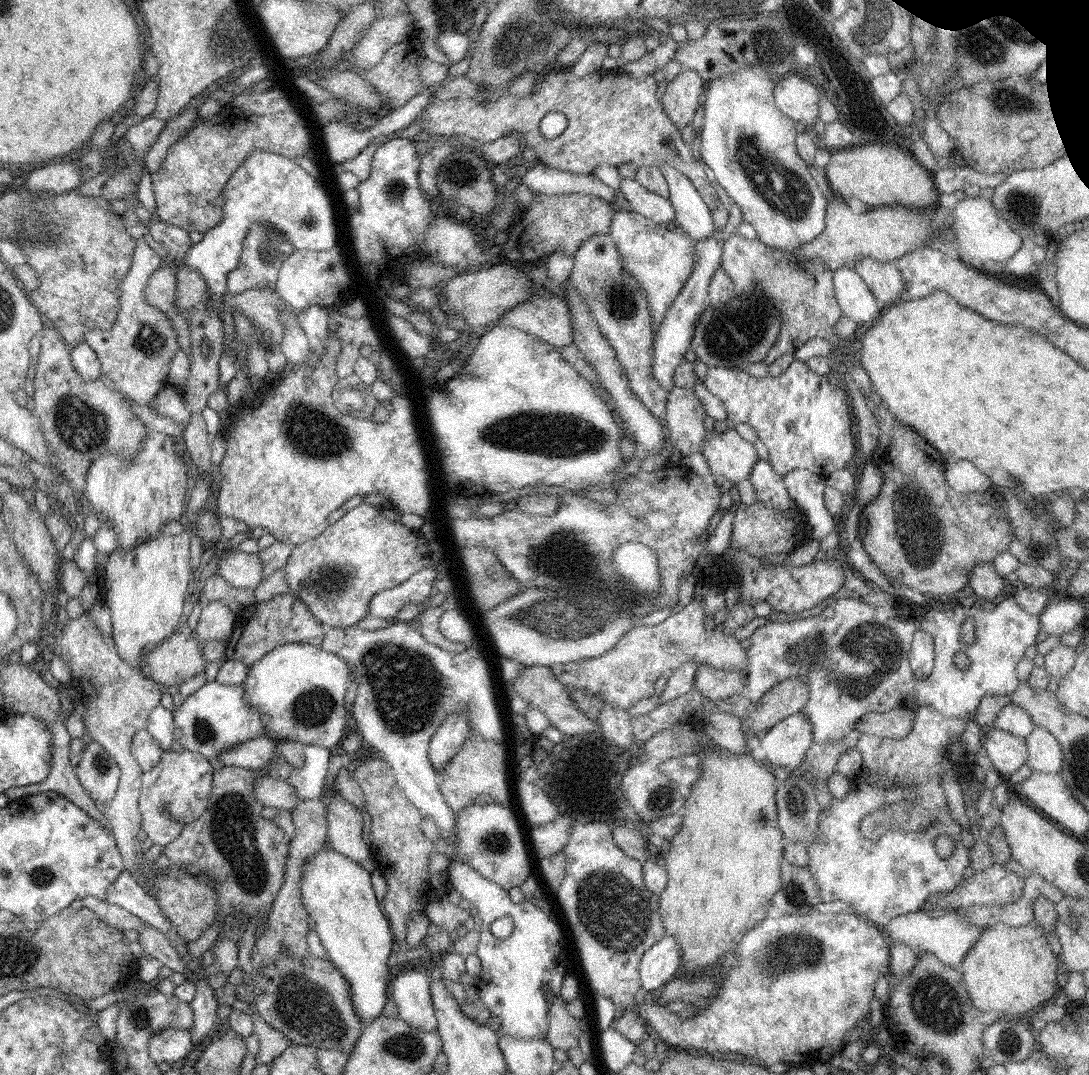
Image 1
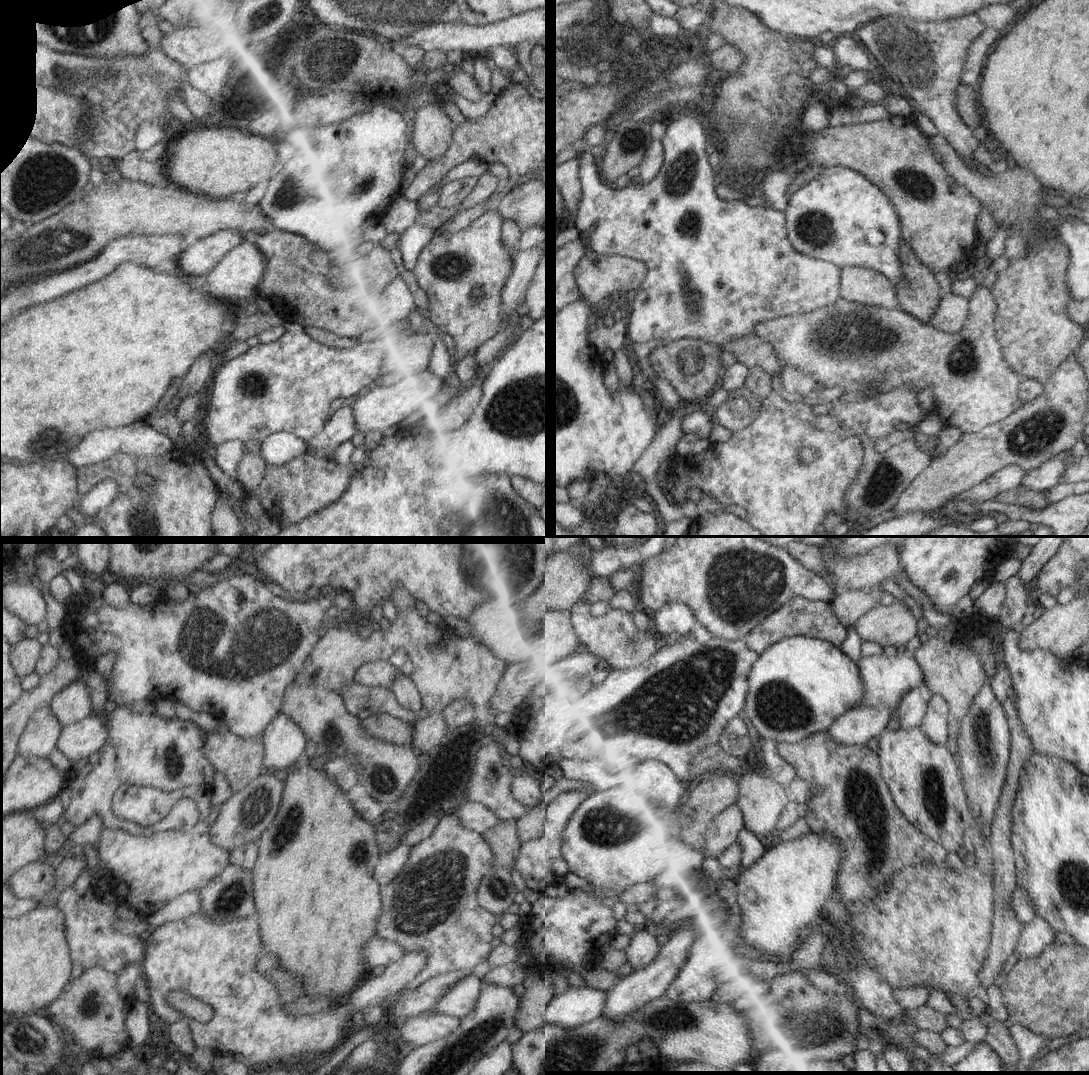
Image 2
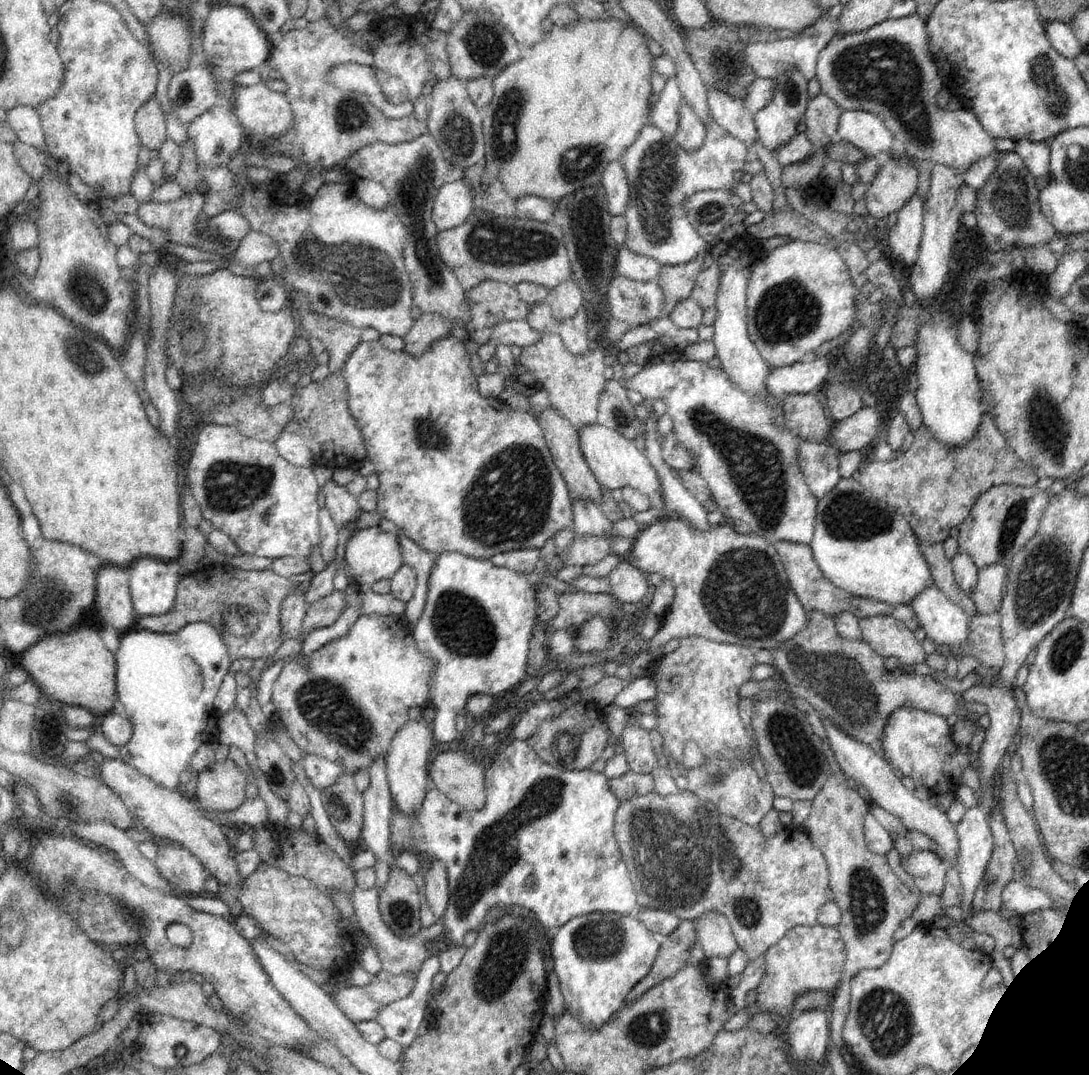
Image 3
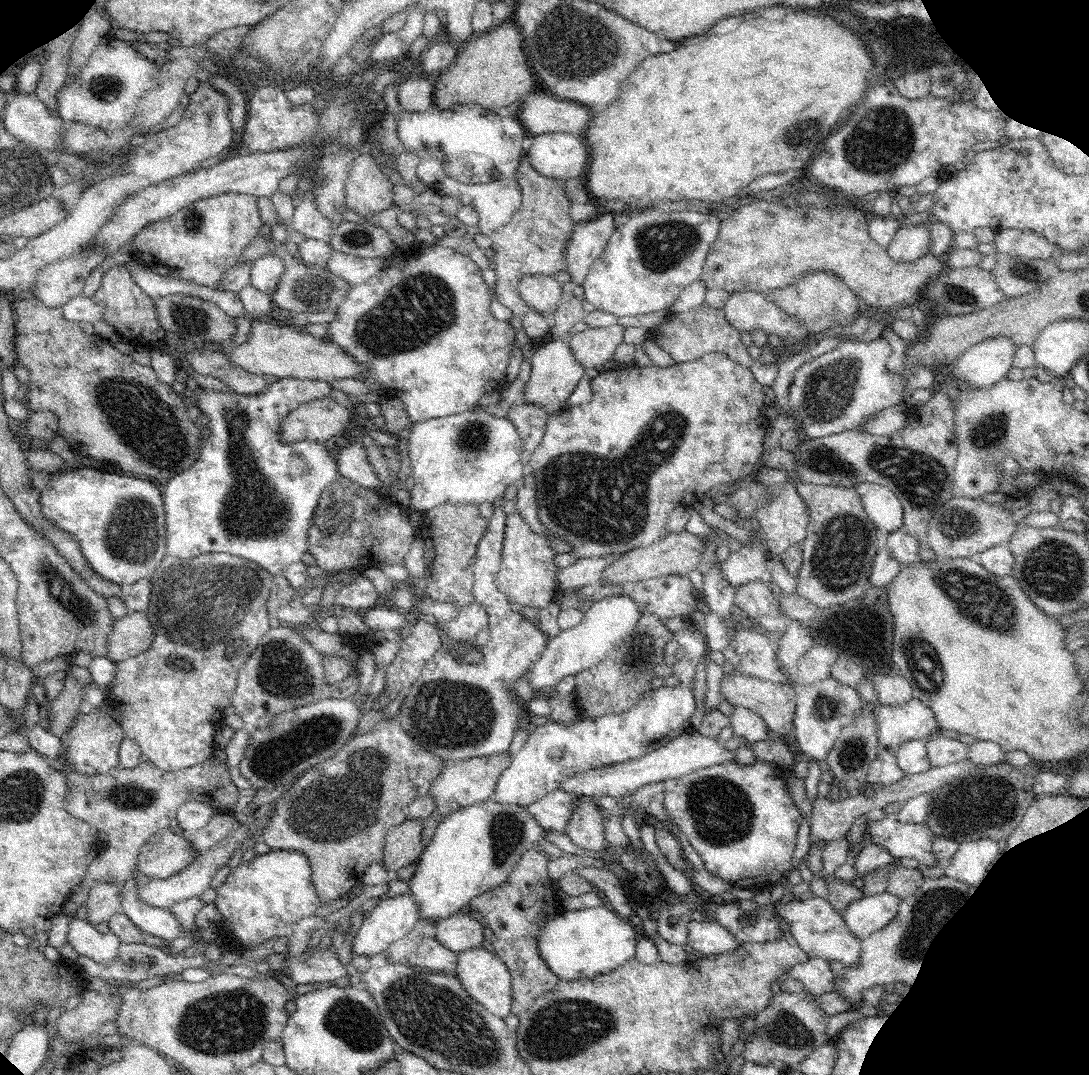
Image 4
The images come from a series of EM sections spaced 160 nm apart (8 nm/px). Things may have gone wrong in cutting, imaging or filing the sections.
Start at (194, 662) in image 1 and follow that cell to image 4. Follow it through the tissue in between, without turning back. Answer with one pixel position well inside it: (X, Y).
(405, 844)

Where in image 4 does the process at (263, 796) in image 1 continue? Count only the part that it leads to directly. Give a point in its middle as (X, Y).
(585, 830)

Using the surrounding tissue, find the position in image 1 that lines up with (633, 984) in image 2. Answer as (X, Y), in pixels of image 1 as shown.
(464, 1017)

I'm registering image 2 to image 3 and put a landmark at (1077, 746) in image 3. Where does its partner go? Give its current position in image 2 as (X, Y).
(1086, 647)

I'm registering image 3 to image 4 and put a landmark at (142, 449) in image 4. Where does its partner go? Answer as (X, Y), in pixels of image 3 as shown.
(530, 951)

